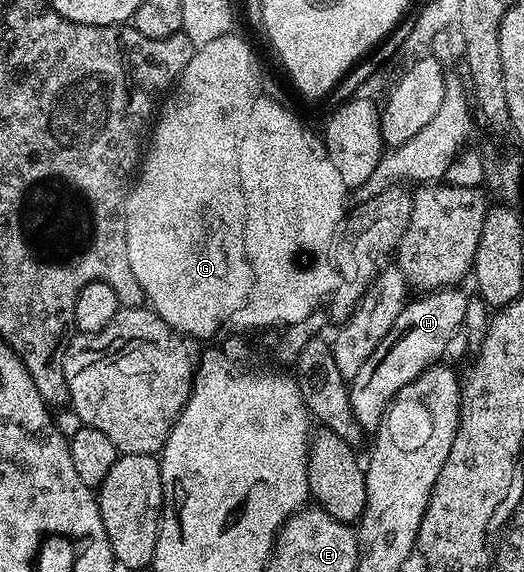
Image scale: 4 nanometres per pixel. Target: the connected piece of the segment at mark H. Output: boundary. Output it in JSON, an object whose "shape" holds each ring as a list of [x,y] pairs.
{"shape":[[[456,286],[443,287],[440,291],[428,292],[418,296],[415,301],[406,302],[392,329],[350,382],[349,403],[364,430],[376,430],[395,393],[410,384],[426,368],[434,366],[448,349],[453,334],[456,336],[462,330],[470,296],[457,290]]]}

